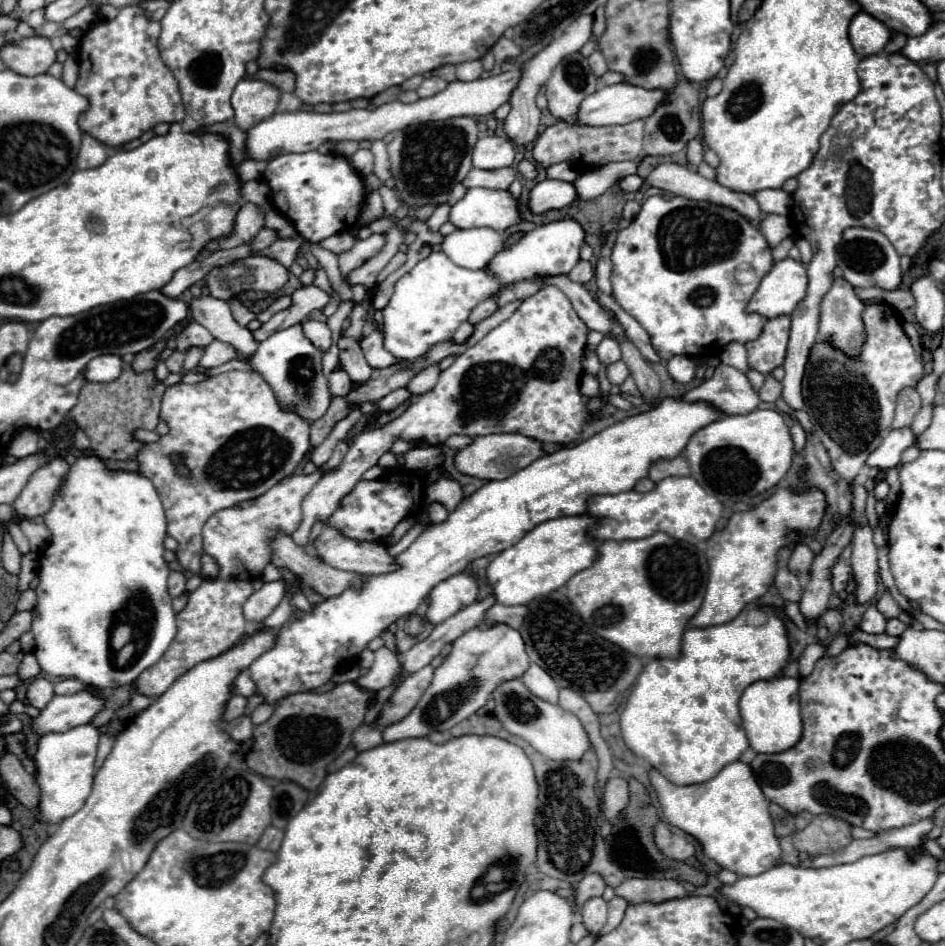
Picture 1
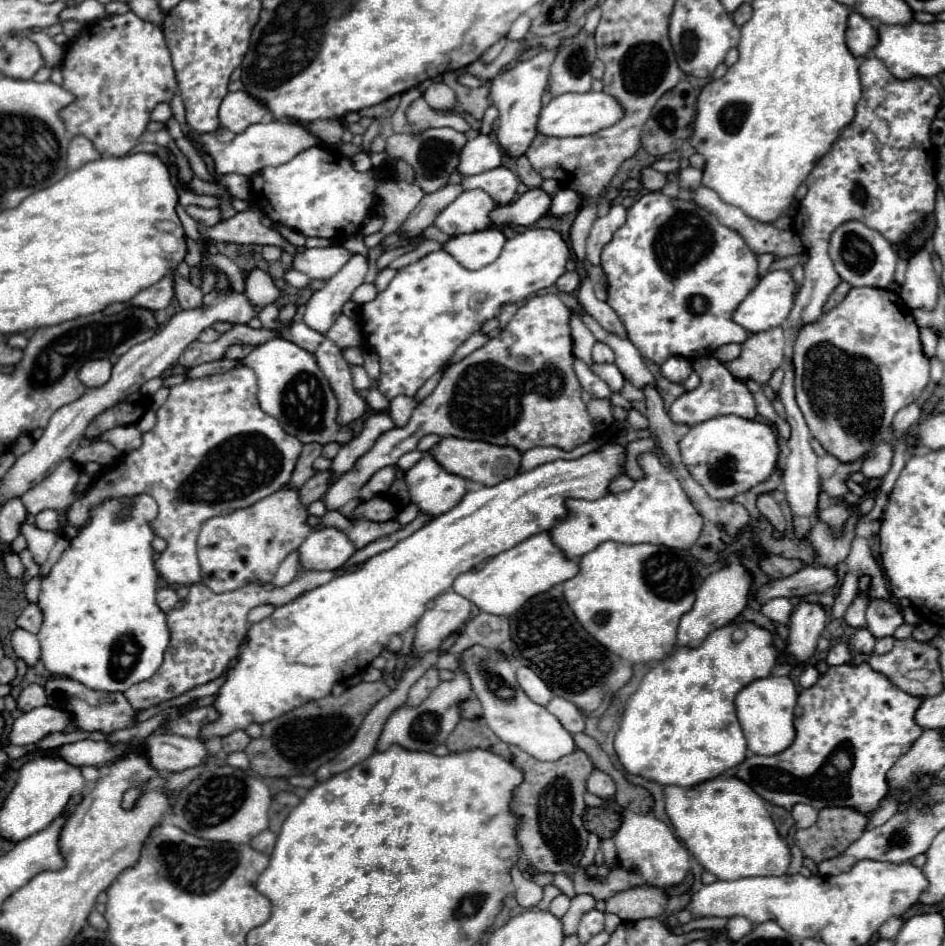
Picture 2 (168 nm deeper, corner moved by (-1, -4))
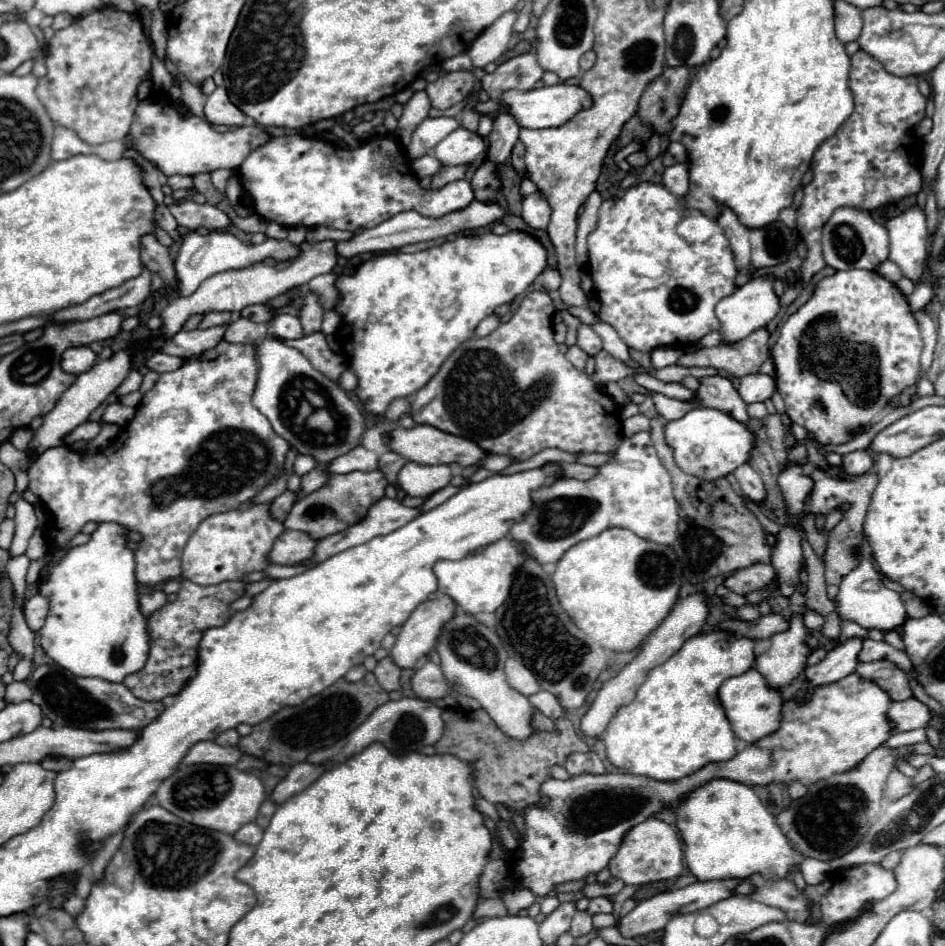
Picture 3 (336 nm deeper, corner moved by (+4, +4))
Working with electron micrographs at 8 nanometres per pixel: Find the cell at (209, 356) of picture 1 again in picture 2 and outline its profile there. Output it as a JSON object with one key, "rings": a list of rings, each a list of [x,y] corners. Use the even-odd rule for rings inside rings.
{"rings":[[[231,345],[225,353],[227,359],[245,359],[245,355],[249,355],[255,347],[245,347],[245,345]]]}

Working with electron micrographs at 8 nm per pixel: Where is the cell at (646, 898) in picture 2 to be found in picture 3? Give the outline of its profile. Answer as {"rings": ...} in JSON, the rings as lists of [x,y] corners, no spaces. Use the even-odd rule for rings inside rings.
{"rings":[[[596,897],[596,899],[590,899],[590,907],[588,907],[588,913],[596,915],[596,913],[612,913],[614,905],[608,897]]]}

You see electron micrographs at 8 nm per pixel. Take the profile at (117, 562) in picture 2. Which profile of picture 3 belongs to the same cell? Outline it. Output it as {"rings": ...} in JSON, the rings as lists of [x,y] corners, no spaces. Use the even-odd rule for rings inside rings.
{"rings":[[[98,523],[96,531],[90,535],[90,541],[78,547],[68,549],[68,553],[48,571],[46,577],[42,577],[40,581],[40,595],[44,595],[50,601],[50,609],[48,609],[48,617],[44,621],[44,627],[38,631],[40,635],[40,645],[44,649],[44,653],[60,667],[72,671],[76,677],[100,677],[104,681],[112,681],[112,683],[122,683],[126,675],[136,673],[144,667],[144,663],[148,661],[148,653],[150,653],[150,633],[148,633],[148,617],[142,615],[140,611],[140,603],[138,603],[138,579],[136,579],[136,557],[134,551],[128,549],[128,529],[120,523]]]}

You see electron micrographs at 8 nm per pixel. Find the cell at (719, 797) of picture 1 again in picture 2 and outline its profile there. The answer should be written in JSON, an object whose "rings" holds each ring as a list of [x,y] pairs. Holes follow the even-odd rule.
{"rings":[[[715,777],[695,787],[667,787],[665,789],[665,809],[667,815],[685,843],[685,847],[693,853],[693,857],[703,865],[705,871],[713,873],[717,879],[733,881],[741,877],[753,875],[785,875],[791,863],[791,853],[787,843],[779,837],[769,811],[765,809],[765,801],[741,779],[737,777]]]}

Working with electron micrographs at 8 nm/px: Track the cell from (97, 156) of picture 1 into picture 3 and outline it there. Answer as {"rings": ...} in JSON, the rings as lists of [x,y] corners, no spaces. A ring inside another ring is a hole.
{"rings":[[[56,127],[54,131],[54,141],[52,141],[52,159],[68,159],[72,155],[88,155],[92,153],[92,147],[84,143],[72,129],[66,127]]]}

